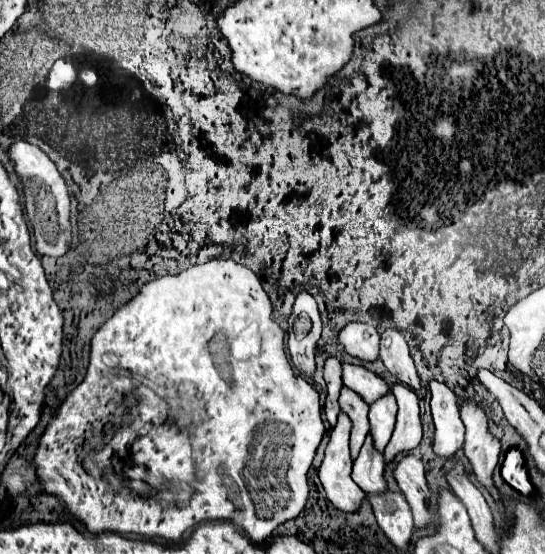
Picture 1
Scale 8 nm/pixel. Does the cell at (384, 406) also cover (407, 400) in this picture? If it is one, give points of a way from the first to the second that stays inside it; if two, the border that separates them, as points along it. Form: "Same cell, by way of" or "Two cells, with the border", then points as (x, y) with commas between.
Two cells, with the border (384, 452), (384, 448), (391, 440), (398, 413), (395, 396), (391, 393)

